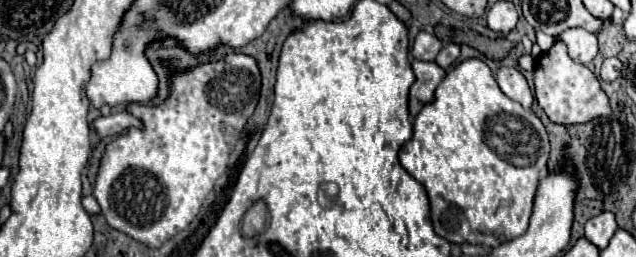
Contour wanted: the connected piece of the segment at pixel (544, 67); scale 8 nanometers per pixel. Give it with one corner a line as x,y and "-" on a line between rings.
555,41
555,45
549,51
537,57
535,69
533,69
533,83
535,83
537,105
545,111
545,115
553,123
577,125
577,123
589,123
597,117
611,115
609,97
601,89
601,83
595,77
595,73
585,65
569,59
567,47
561,41

